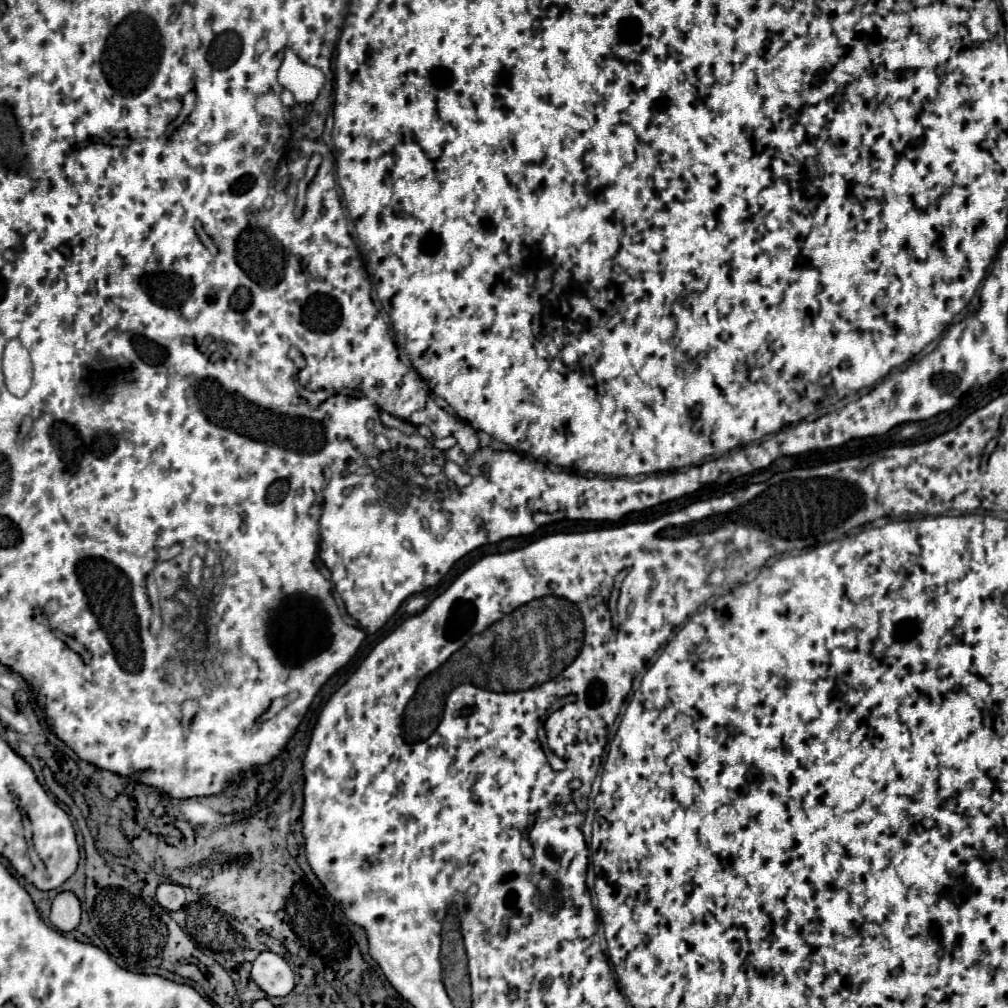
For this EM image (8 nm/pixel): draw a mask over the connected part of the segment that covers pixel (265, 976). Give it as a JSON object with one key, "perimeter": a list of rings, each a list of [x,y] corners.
{"perimeter":[[[270,951],[258,955],[252,967],[252,981],[270,997],[284,997],[294,989],[294,973],[286,961]]]}

